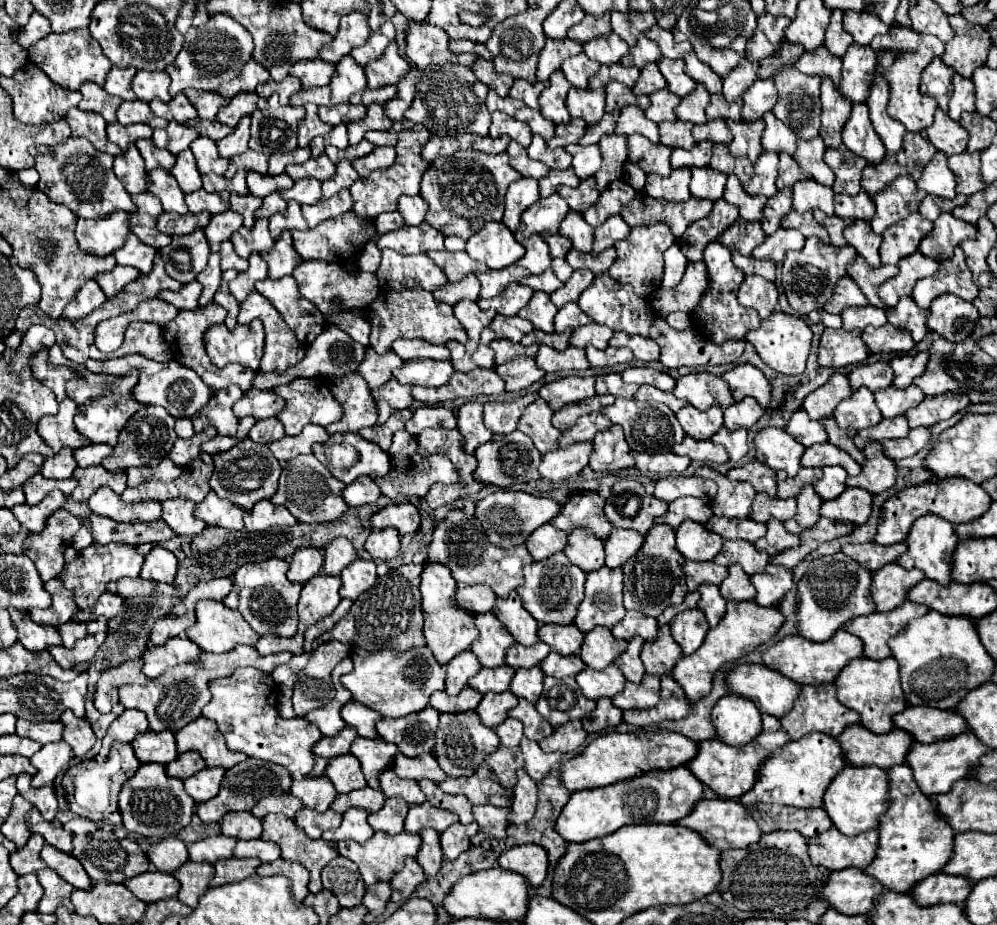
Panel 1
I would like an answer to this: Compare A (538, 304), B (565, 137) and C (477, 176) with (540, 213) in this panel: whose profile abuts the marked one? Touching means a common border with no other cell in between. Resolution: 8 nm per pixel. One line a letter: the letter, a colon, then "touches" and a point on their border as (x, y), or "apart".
A: apart
B: apart
C: apart

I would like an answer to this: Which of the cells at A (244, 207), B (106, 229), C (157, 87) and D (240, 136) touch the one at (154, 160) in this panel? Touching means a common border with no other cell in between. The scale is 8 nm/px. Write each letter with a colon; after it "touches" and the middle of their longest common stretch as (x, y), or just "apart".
A: apart
B: apart
C: apart
D: apart

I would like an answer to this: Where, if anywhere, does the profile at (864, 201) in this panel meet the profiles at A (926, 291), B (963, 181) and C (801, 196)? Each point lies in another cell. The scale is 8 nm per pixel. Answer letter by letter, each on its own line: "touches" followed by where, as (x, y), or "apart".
A: apart
B: apart
C: touches (834, 203)

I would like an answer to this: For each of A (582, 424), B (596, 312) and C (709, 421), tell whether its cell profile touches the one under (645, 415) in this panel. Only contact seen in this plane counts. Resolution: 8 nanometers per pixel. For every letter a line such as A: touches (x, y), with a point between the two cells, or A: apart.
A: touches (606, 416)
B: apart
C: touches (680, 424)

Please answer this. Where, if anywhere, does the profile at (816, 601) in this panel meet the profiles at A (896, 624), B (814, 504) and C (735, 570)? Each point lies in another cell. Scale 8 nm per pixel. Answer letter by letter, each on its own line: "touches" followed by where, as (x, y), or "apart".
A: touches (857, 617)
B: apart
C: apart

